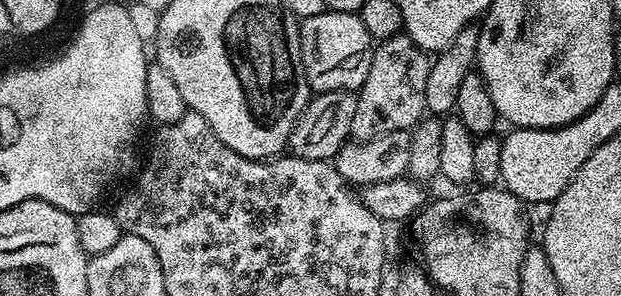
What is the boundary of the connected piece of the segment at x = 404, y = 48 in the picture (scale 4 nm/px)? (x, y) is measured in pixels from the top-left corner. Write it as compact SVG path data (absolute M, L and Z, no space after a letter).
M401 32L393 38L383 39L373 49L370 72L366 72L366 80L356 94L354 120L348 129L349 135L355 141L369 142L395 130L415 127L426 114L426 76L430 76L431 67L429 55L422 48L418 48L418 44L414 44L414 40L410 40L407 34Z

